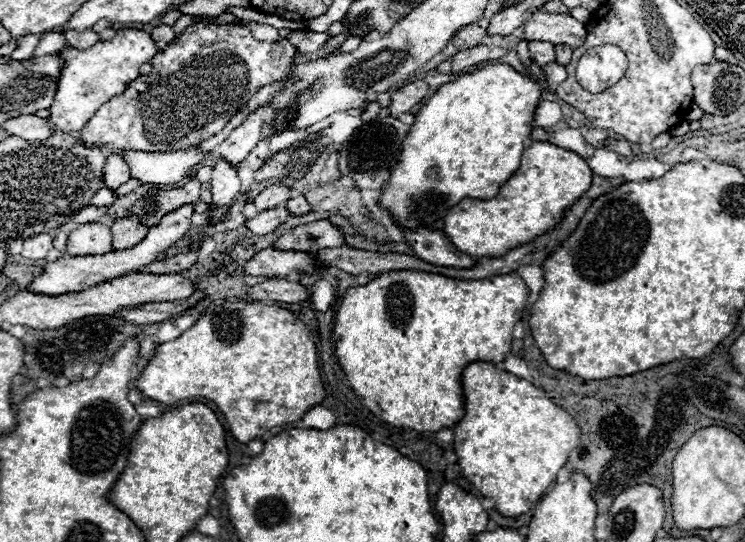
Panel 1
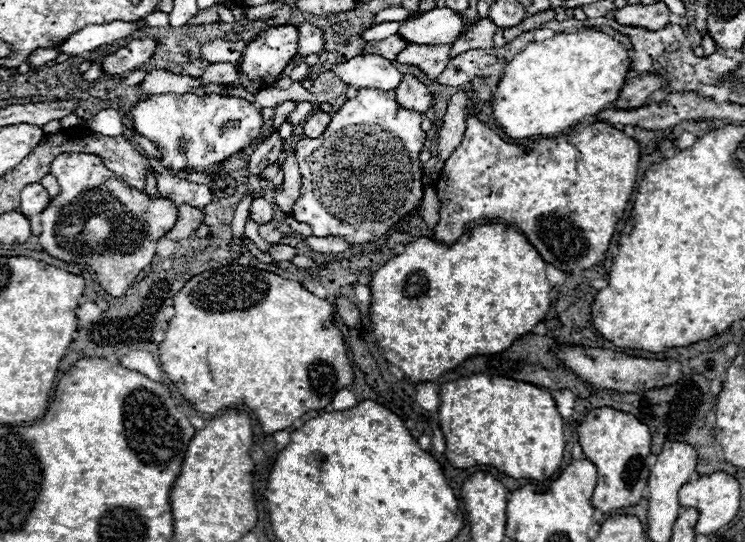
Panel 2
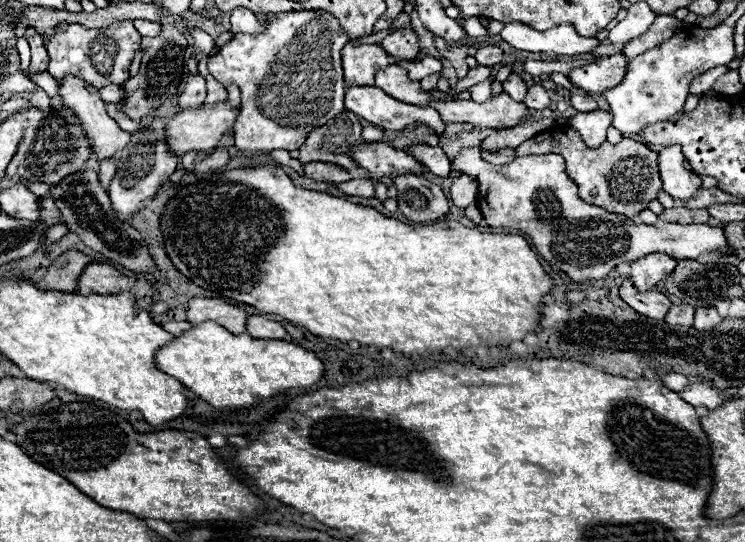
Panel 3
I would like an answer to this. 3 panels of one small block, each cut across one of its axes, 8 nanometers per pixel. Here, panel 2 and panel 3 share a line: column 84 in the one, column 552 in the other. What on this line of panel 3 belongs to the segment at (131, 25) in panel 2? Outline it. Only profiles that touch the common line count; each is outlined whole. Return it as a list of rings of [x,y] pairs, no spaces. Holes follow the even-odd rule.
[[[508,22],[504,30],[500,32],[502,40],[506,40],[510,46],[526,52],[550,52],[550,54],[586,54],[598,48],[596,38],[584,38],[576,34],[572,24],[558,24],[550,30],[534,30],[520,22]]]

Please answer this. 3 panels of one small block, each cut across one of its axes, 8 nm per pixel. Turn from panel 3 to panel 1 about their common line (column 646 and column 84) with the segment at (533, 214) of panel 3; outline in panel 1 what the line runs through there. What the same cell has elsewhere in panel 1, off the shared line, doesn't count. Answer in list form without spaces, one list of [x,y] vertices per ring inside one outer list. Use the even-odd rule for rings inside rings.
[[[90,222],[74,228],[68,234],[66,252],[70,256],[86,256],[86,254],[106,254],[112,248],[112,234],[106,224]]]

